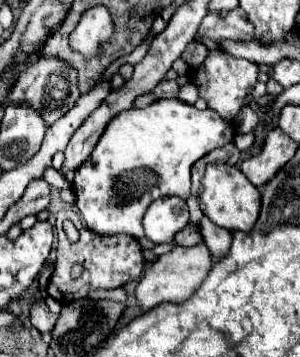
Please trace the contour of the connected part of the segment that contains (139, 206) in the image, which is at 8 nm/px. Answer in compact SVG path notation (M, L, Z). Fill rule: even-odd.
M159 99L143 109L129 109L119 113L111 119L105 133L101 135L97 147L93 149L91 157L77 169L73 179L73 191L77 197L77 209L89 229L101 235L113 235L113 233L127 233L137 239L145 235L143 231L143 215L147 207L157 197L189 197L191 189L191 165L207 155L209 151L223 147L233 141L235 131L229 123L225 123L219 113L213 109L199 111L193 105L187 105L179 99Z

